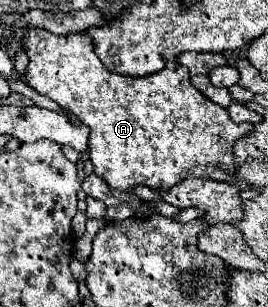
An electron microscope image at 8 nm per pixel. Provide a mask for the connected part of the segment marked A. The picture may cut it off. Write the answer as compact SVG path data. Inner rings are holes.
M28 29L22 37L22 49L28 55L28 69L26 79L32 89L40 95L50 97L62 109L76 115L84 125L90 127L90 141L88 141L88 155L94 165L94 173L102 177L112 189L128 191L134 185L146 185L150 189L164 189L168 191L178 181L186 177L206 177L228 184L237 184L240 189L252 189L226 171L236 167L232 145L236 139L250 133L250 123L234 123L228 117L228 111L204 97L192 83L190 73L176 61L168 61L166 67L154 75L146 77L126 77L118 75L104 67L104 63L94 53L94 43L90 35L76 33L76 35L52 35L44 29ZM224 165L226 171L218 169Z

